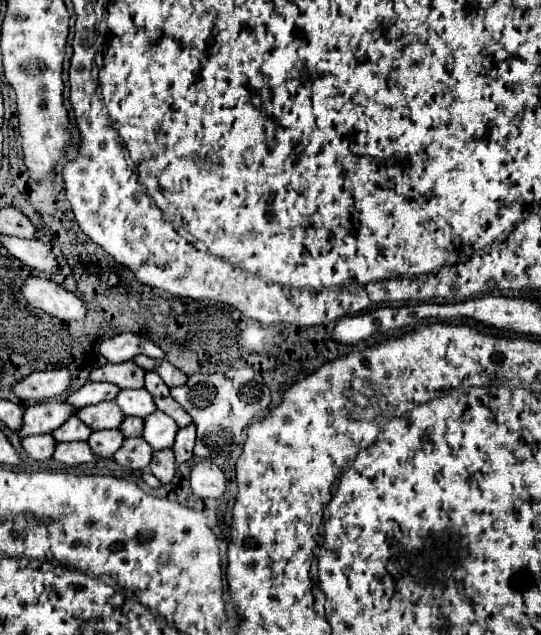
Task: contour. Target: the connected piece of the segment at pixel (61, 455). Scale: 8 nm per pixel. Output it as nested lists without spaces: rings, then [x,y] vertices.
[[[86,441],[84,443],[58,443],[54,451],[54,459],[64,465],[80,465],[80,463],[94,461],[96,455],[92,453]]]

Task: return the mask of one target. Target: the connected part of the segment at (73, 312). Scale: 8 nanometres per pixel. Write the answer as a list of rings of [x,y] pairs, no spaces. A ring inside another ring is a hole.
[[[28,277],[22,287],[22,293],[32,307],[38,307],[44,313],[62,321],[86,317],[86,303],[54,281],[42,277]]]

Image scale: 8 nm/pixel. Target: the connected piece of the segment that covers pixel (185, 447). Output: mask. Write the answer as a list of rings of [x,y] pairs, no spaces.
[[[194,425],[184,427],[184,429],[178,431],[176,443],[174,443],[174,447],[172,447],[178,465],[180,465],[180,463],[186,463],[186,461],[190,461],[190,459],[194,459],[194,453],[192,453],[194,441],[196,441],[196,427],[194,427]]]

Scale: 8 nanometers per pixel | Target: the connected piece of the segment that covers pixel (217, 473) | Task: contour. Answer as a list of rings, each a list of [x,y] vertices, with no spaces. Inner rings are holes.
[[[200,461],[192,467],[190,483],[192,483],[194,493],[202,499],[206,499],[206,497],[216,499],[226,489],[226,479],[224,479],[222,469],[210,461]]]

